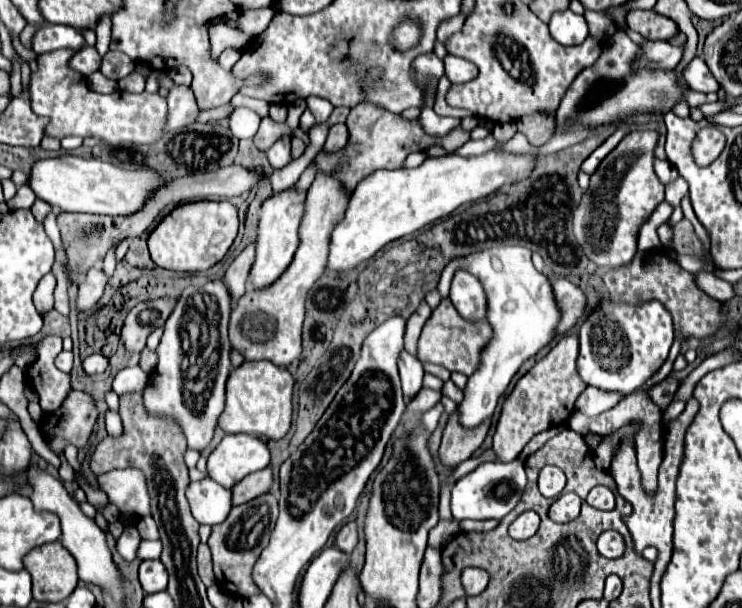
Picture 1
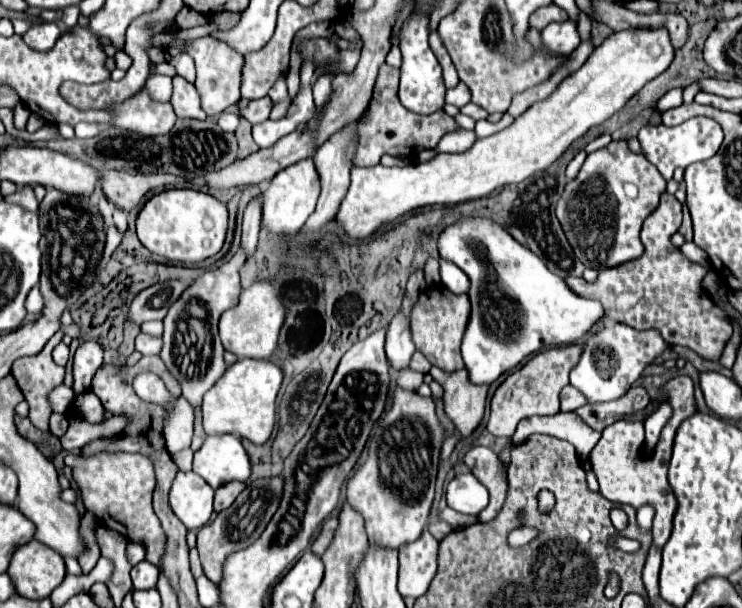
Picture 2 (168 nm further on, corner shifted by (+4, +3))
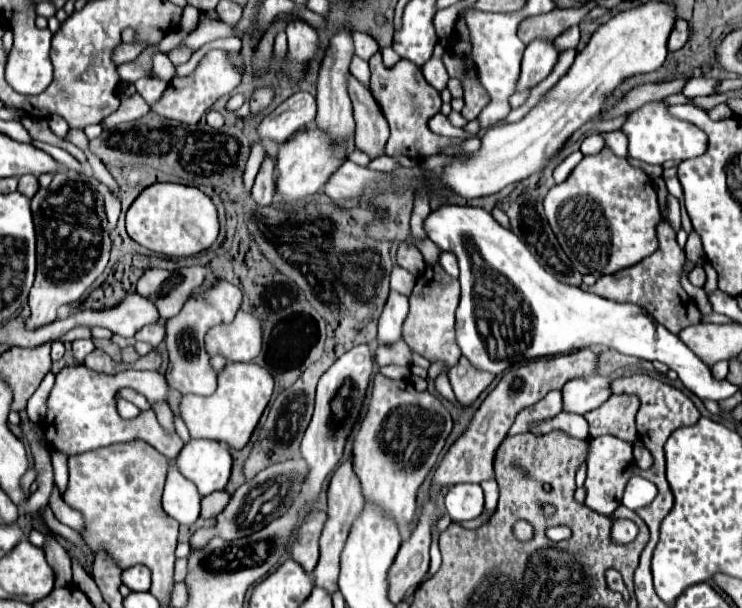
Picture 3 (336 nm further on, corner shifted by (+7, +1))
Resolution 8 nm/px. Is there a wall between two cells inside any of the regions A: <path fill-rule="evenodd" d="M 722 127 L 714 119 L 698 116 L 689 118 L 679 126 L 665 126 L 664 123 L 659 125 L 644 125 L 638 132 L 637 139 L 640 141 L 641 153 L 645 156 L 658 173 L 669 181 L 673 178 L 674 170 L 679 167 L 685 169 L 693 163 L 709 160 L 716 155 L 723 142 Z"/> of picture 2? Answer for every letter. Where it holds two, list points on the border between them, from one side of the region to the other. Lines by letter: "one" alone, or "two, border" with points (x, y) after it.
A: one

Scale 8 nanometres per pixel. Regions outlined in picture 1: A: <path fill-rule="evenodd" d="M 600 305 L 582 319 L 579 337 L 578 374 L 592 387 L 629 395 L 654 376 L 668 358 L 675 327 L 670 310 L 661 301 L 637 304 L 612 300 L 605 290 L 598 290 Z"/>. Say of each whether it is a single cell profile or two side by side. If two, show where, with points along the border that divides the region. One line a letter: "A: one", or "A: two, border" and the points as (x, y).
A: one

